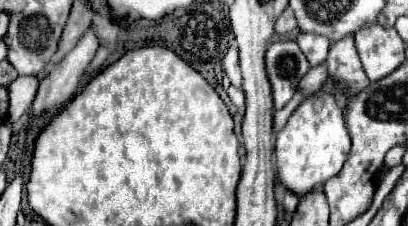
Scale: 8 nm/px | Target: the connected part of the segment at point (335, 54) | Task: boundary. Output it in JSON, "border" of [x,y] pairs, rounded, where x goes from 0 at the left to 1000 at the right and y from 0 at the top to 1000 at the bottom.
{"border":[[[838,173],[833,190],[814,190],[799,279],[804,279],[804,323],[833,376],[853,385],[853,429],[877,412],[907,367],[902,341],[892,332],[892,305],[882,296],[868,173]]]}

